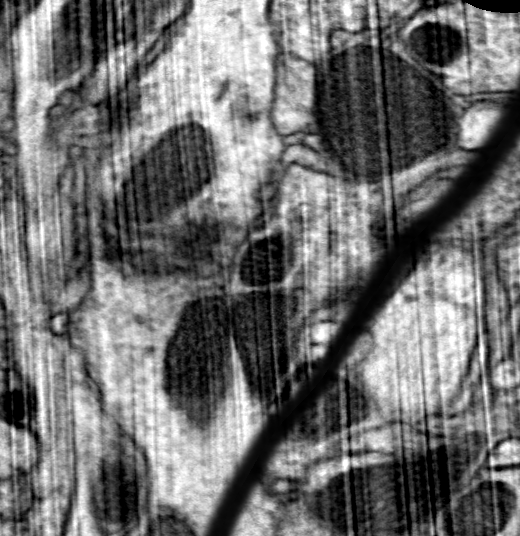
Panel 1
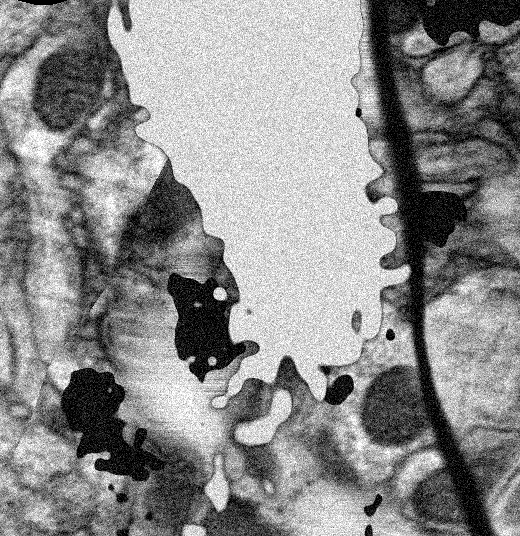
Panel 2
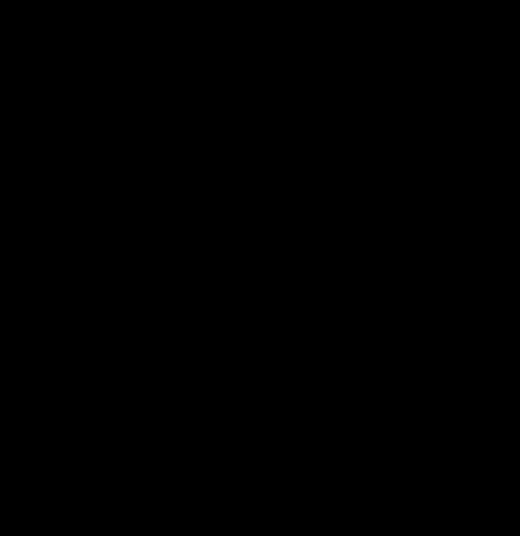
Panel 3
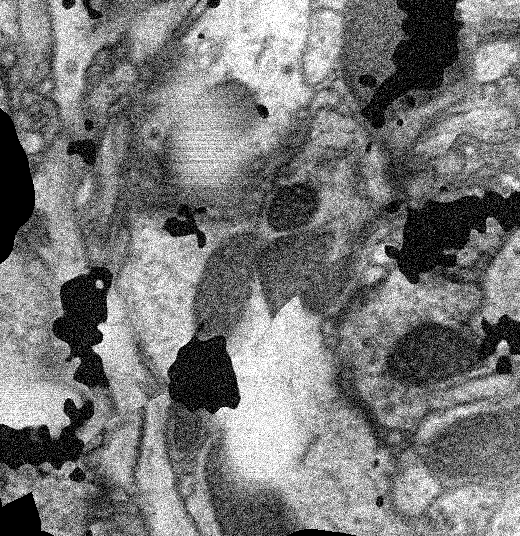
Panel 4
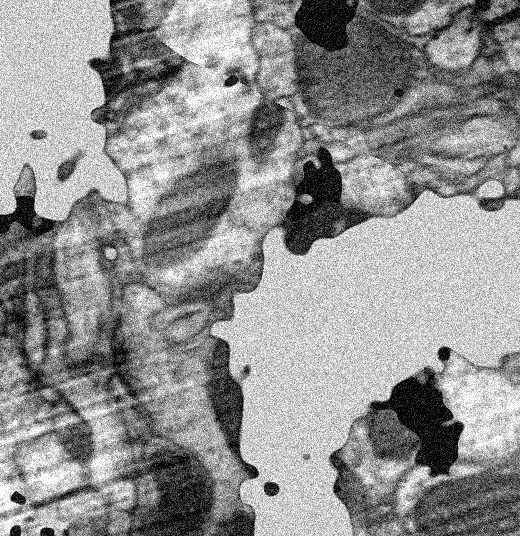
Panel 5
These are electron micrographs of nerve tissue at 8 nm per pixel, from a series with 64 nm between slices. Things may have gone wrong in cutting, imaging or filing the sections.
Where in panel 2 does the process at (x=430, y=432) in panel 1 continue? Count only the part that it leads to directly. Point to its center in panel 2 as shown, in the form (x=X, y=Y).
(x=518, y=421)

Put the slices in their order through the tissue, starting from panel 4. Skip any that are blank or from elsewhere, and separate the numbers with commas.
4, 1, 2, 5

